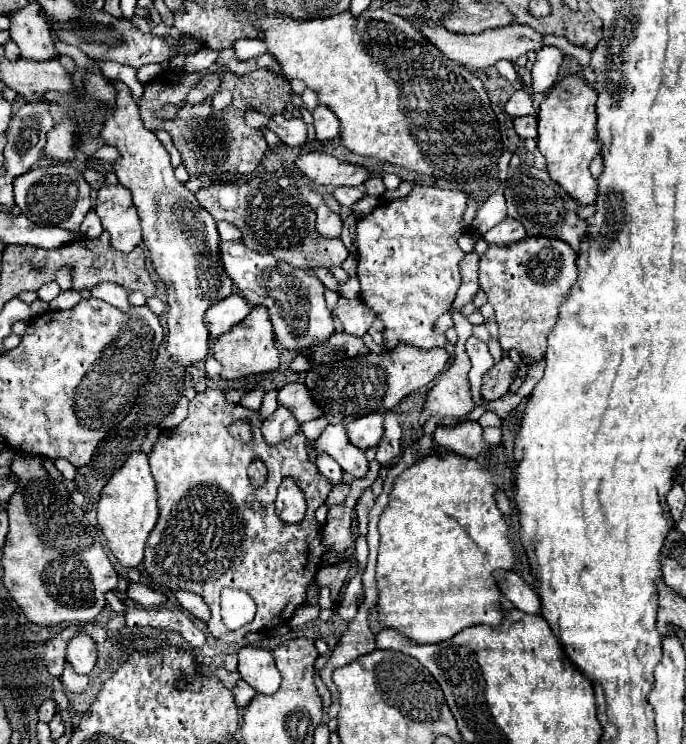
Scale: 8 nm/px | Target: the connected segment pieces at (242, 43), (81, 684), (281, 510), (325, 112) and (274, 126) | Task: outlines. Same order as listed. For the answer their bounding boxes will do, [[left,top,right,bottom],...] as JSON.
[[231,39,267,59],[59,667,89,693],[275,477,307,523],[313,105,339,141],[267,115,307,147]]

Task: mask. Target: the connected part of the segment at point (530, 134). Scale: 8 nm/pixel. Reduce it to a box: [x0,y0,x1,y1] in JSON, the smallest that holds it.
[513,115,537,139]

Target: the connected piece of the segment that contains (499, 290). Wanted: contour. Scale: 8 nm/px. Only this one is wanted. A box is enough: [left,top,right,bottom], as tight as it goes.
[479,237,577,363]

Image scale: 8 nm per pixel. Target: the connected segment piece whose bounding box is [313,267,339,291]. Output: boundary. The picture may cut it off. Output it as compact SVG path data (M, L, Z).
M317 267L317 269L313 269L313 273L321 279L321 283L327 287L327 289L333 289L333 291L337 291L337 287L339 287L339 281L333 277L333 273L329 271L329 269L323 269L323 267Z

